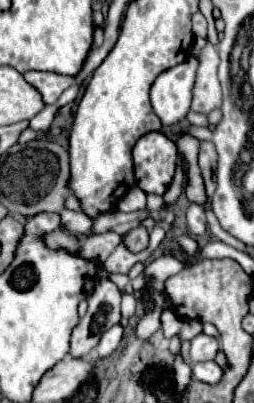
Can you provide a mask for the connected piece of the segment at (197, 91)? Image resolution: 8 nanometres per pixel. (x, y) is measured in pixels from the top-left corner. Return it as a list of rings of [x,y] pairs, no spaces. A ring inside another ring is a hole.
[[[206,45],[200,55],[196,55],[200,65],[196,73],[196,83],[192,89],[192,111],[208,115],[212,109],[222,105],[222,89],[218,81],[218,51],[214,45]]]

